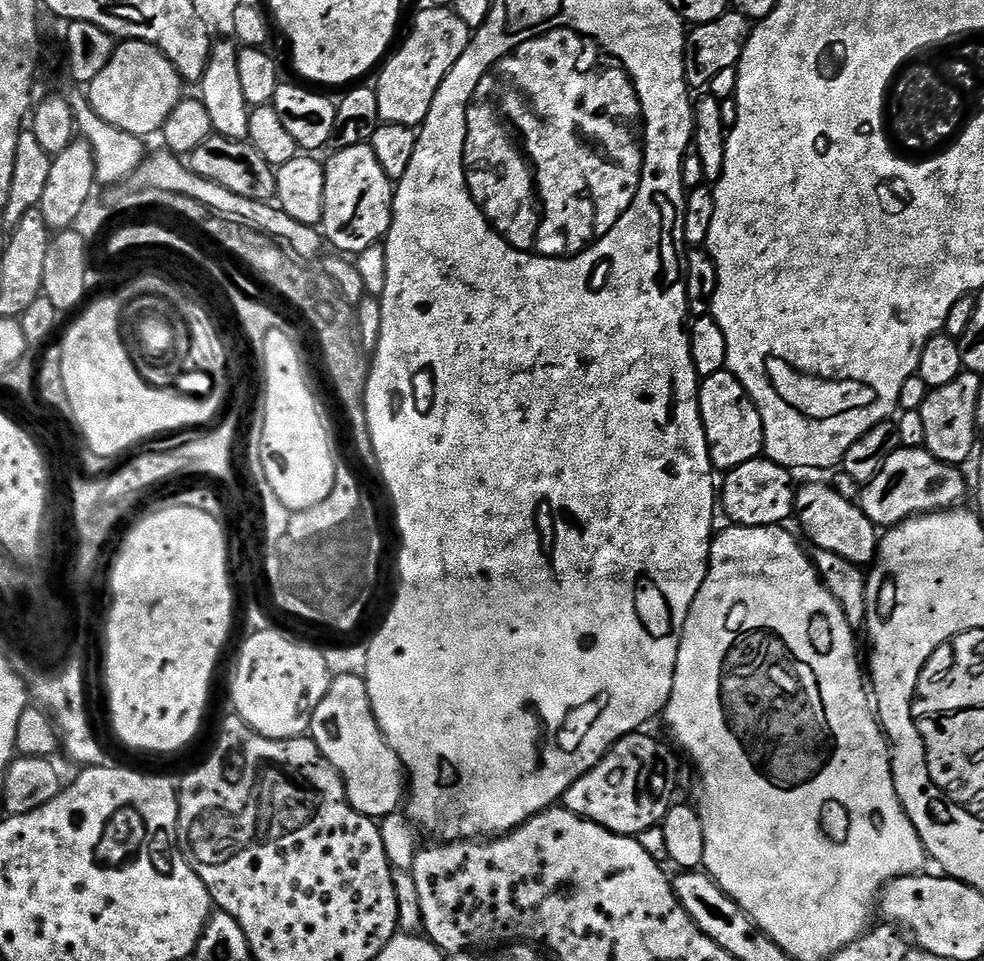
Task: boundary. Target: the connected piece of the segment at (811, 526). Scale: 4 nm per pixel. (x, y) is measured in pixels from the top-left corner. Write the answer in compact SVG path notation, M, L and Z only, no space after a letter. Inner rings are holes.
M831 483L803 484L796 489L795 519L800 519L800 528L812 539L813 549L830 550L830 554L838 554L838 558L846 558L846 562L868 566L875 561L880 550L881 533L877 525L866 518L859 503L842 498Z

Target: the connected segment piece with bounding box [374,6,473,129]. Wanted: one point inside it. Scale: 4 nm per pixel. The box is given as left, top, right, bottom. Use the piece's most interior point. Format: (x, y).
(411, 76)

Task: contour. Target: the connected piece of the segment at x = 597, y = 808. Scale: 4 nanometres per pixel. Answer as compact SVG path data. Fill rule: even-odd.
M633 734L619 740L594 770L582 774L568 788L563 807L620 836L639 837L641 832L659 826L673 806L680 764L662 741L644 735Z

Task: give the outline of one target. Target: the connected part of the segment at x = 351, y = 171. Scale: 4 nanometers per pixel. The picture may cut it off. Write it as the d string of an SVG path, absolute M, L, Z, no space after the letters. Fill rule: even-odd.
M371 143L352 144L334 153L326 160L324 173L326 202L319 227L325 241L340 254L355 254L381 243L392 225L394 182L378 166Z

